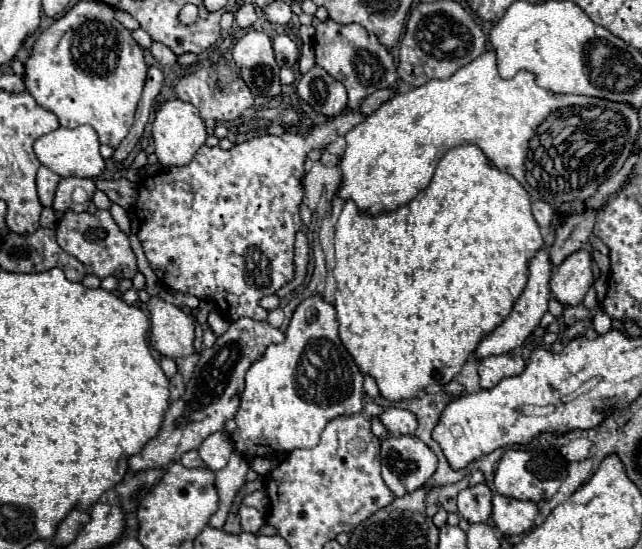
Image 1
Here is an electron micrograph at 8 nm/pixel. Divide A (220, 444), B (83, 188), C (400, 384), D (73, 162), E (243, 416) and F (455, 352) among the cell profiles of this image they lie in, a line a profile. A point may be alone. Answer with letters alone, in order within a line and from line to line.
A
B
C F
D
E

